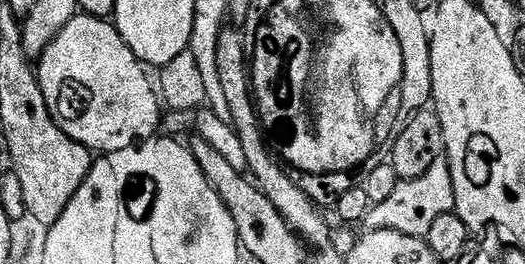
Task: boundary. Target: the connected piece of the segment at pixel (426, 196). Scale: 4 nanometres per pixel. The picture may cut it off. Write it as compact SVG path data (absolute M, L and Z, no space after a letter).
M440 155L430 170L420 178L401 180L394 186L394 194L386 202L374 204L368 210L362 224L365 229L394 230L398 234L410 234L421 238L427 237L430 226L442 218L442 214L453 211L456 207L456 185L452 181L448 158Z

